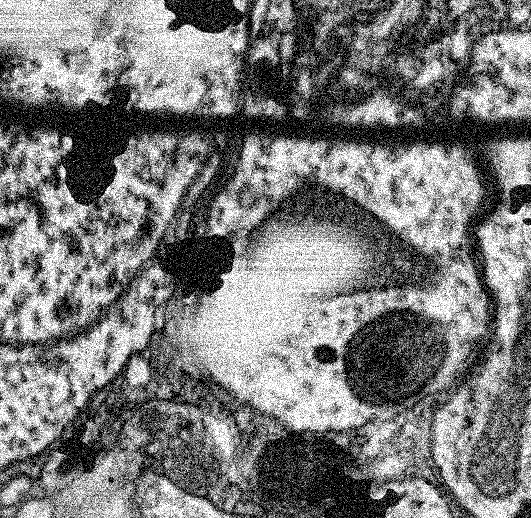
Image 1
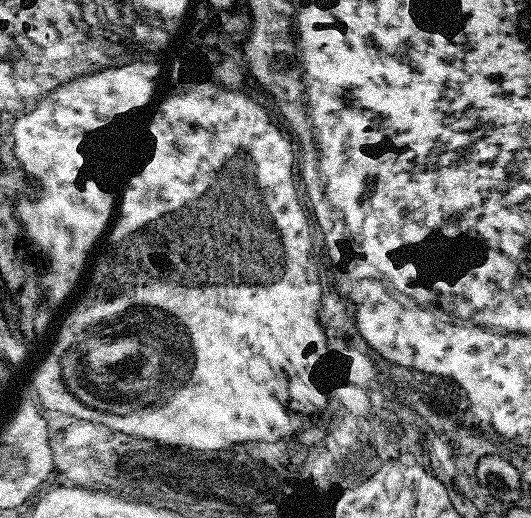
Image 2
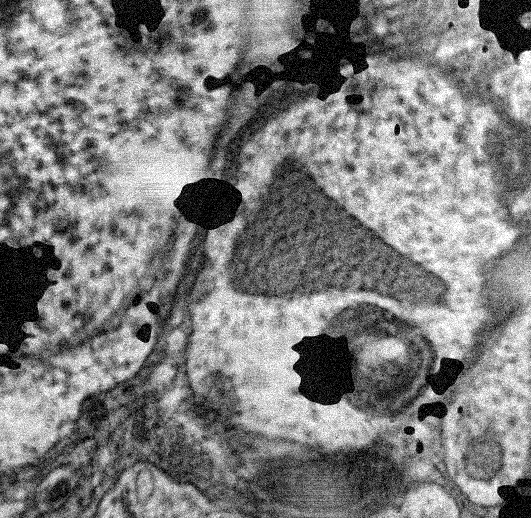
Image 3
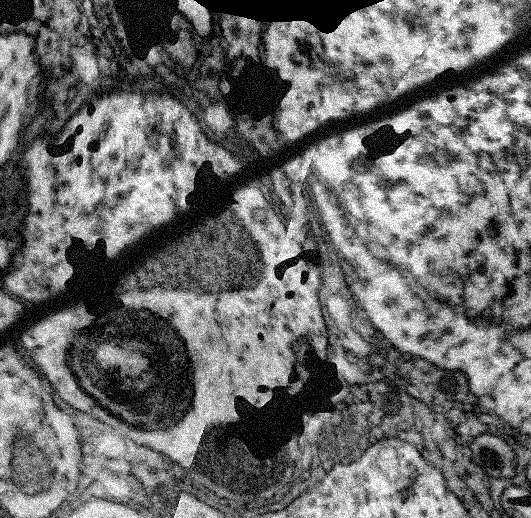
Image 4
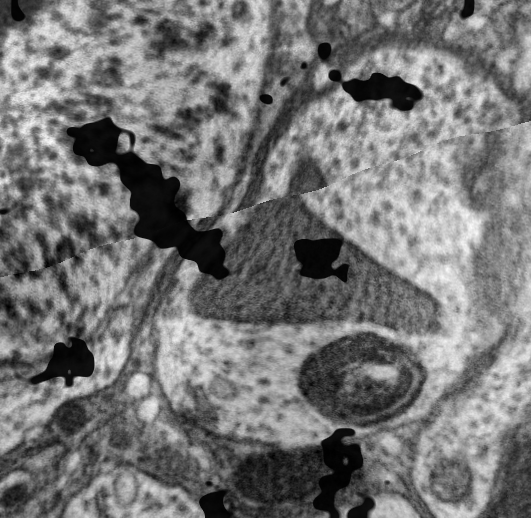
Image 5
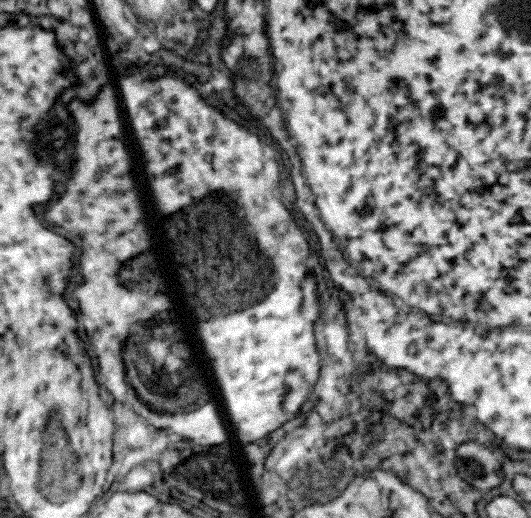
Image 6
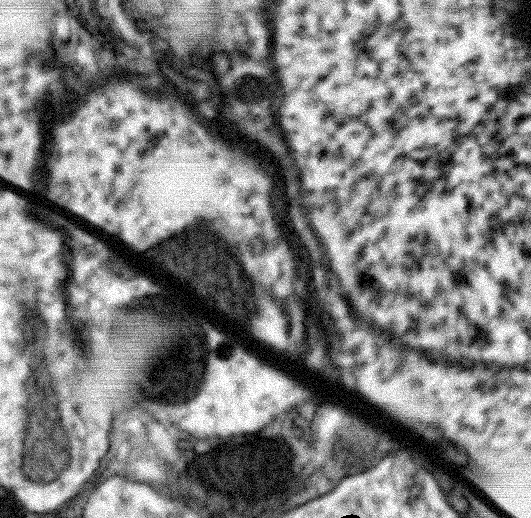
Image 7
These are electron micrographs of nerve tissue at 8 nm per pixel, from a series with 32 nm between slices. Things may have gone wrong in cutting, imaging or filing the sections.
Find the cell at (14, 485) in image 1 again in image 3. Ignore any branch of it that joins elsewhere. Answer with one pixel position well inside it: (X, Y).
(6, 516)

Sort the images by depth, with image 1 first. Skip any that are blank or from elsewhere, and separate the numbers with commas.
1, 7, 6, 4, 3, 5, 2

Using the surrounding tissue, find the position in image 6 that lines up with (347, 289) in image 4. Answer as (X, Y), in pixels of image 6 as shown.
(347, 315)

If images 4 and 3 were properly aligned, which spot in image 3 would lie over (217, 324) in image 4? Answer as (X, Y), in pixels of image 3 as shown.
(283, 329)

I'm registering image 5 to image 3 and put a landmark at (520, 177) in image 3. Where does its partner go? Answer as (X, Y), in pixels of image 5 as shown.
(479, 153)

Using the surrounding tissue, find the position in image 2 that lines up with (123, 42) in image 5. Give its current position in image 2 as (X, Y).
(442, 63)

